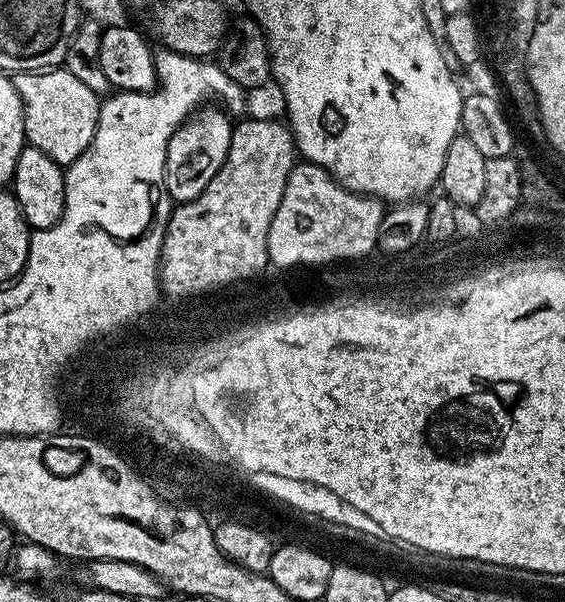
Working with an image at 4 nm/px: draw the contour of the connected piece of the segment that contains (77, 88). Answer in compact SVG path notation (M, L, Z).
M43 67L39 73L18 74L19 94L23 99L23 135L26 144L37 151L45 151L64 167L72 165L93 143L99 122L98 97L81 78L67 67Z

